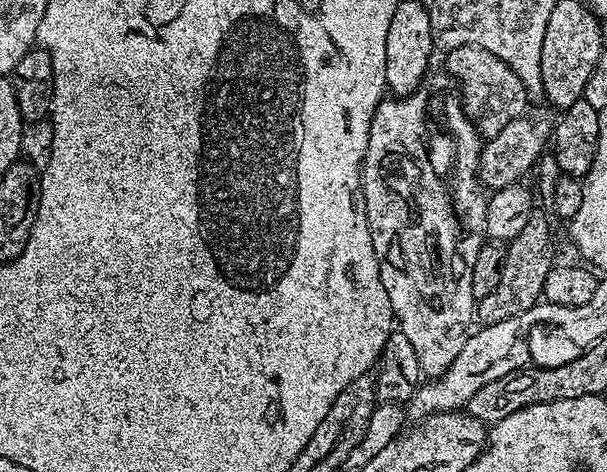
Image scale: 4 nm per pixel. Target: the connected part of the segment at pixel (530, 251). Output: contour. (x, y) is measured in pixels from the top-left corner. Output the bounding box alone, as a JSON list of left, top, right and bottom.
[477,209,556,326]

